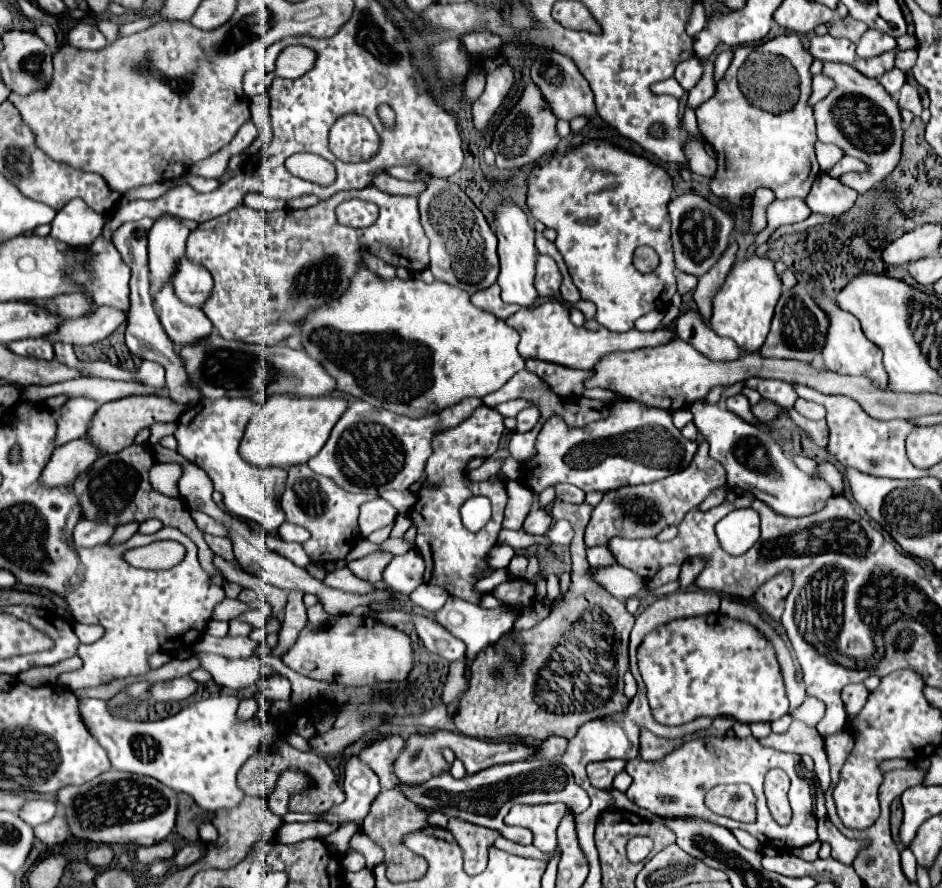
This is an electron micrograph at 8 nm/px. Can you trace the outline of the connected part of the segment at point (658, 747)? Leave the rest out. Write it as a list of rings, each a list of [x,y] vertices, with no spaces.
[[[644,731],[640,735],[640,757],[646,759],[646,761],[658,761],[658,759],[666,757],[668,753],[672,753],[682,743],[683,741],[680,741],[680,739],[660,739],[654,733]]]

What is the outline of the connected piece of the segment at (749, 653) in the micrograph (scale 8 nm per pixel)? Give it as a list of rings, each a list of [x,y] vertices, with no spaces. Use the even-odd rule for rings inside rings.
[[[708,613],[690,619],[674,619],[650,631],[636,653],[638,669],[646,685],[646,697],[652,715],[658,723],[676,727],[694,721],[696,717],[726,715],[740,723],[774,721],[788,713],[786,685],[774,645],[748,621],[730,619],[722,613]]]

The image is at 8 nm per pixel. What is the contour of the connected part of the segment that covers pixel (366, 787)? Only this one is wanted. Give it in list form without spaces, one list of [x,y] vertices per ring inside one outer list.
[[[350,759],[344,769],[346,801],[336,809],[330,809],[322,819],[330,823],[358,821],[362,823],[370,811],[370,805],[380,793],[378,777],[360,759]]]

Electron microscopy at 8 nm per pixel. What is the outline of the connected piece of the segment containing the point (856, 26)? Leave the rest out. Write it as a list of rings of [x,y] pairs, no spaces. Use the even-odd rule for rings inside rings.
[[[846,17],[846,19],[834,21],[834,25],[828,29],[828,33],[830,33],[832,37],[846,37],[846,39],[850,39],[852,43],[858,43],[866,29],[868,29],[868,27],[866,27],[864,23],[852,19],[852,17]]]

